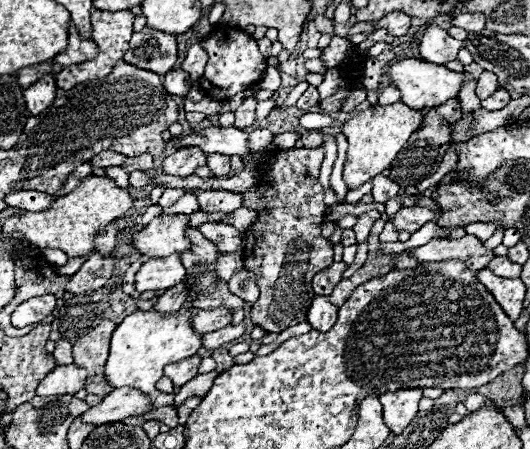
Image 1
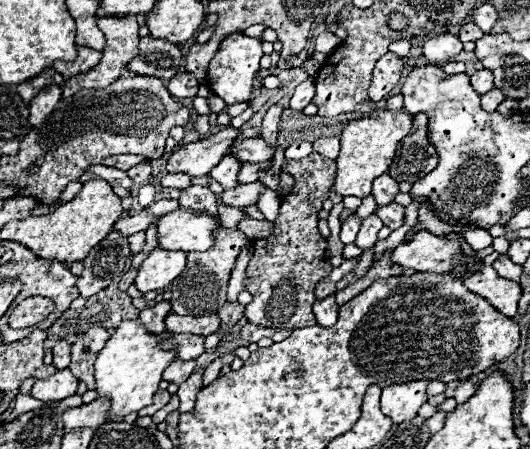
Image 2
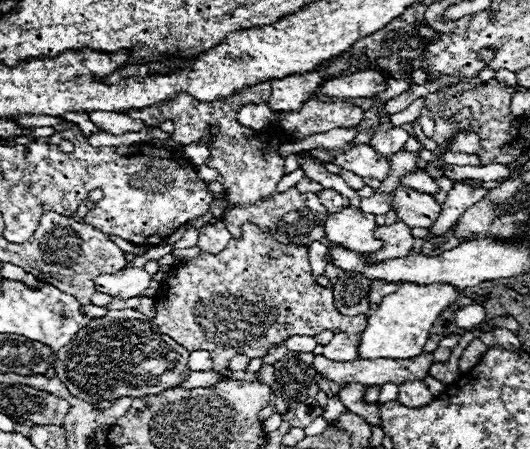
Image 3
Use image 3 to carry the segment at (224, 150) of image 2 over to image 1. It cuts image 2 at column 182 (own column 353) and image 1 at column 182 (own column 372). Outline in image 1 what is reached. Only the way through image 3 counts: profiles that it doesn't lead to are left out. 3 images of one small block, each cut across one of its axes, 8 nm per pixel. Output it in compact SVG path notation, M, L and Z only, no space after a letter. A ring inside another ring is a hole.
M188 148L188 150L176 150L172 156L168 156L162 164L162 170L164 174L186 178L194 174L198 166L204 166L204 164L206 164L206 154L200 154L200 150L196 148Z

